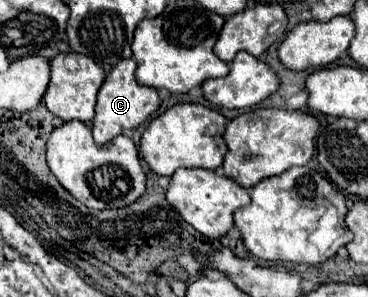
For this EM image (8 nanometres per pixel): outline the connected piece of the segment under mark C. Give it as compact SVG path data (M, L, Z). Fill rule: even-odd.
M132 58L120 60L110 70L110 74L106 76L102 88L98 90L96 116L92 120L92 134L94 134L96 144L100 144L100 146L106 144L106 142L110 142L118 134L124 134L126 130L134 130L136 126L140 126L142 122L146 122L158 110L158 106L160 106L158 92L154 88L136 84L134 70L136 70L136 62Z

